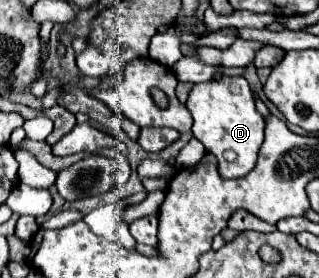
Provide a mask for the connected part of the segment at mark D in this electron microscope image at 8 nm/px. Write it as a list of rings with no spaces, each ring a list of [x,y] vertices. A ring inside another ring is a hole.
[[[223,76],[219,80],[195,84],[187,98],[187,110],[193,116],[193,136],[207,152],[217,156],[223,178],[241,178],[253,170],[263,144],[265,120],[257,112],[253,92],[243,76]]]

